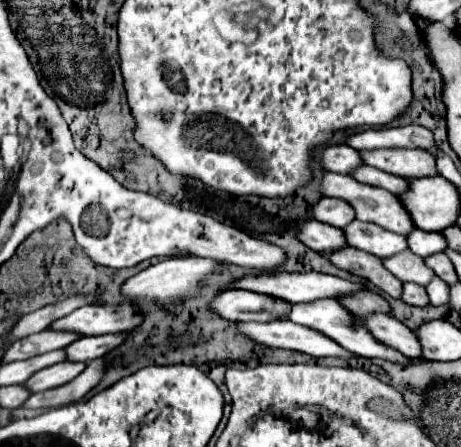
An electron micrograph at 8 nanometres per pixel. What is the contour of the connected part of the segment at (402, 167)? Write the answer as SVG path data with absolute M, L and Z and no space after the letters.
M373 149L359 151L359 155L363 157L365 165L377 167L391 175L399 175L403 179L437 175L435 157L421 149Z

